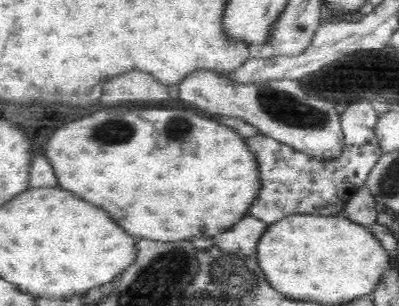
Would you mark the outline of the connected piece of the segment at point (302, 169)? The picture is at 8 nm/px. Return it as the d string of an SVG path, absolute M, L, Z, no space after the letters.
M361 98L347 105L340 115L344 132L343 152L331 160L294 152L290 146L263 133L253 138L247 137L249 147L255 151L263 181L263 188L248 215L269 226L293 214L327 216L341 213L354 191L366 182L383 151L376 135L378 116L367 99Z

